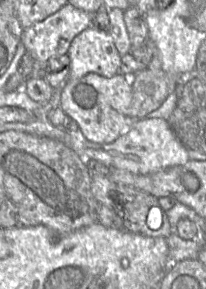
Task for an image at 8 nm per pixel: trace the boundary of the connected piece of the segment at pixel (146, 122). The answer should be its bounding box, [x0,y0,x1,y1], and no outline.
[65,118,190,175]

